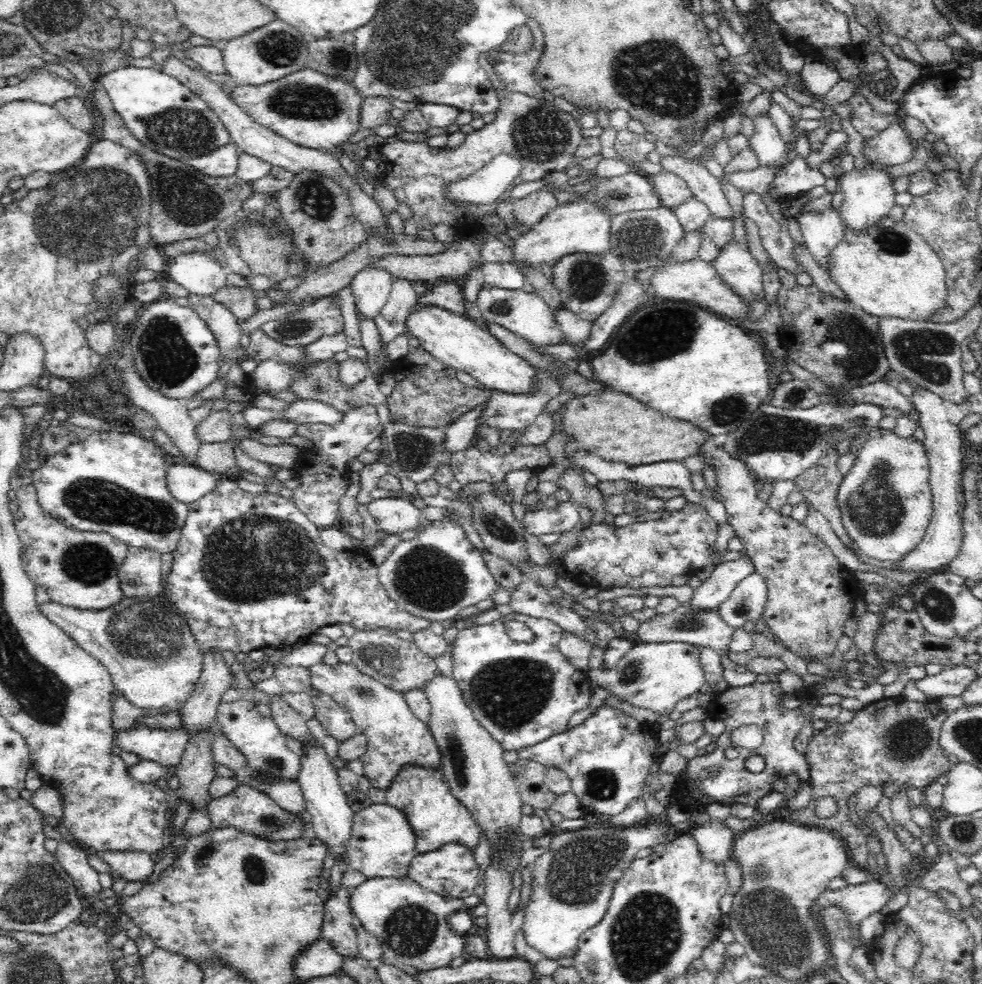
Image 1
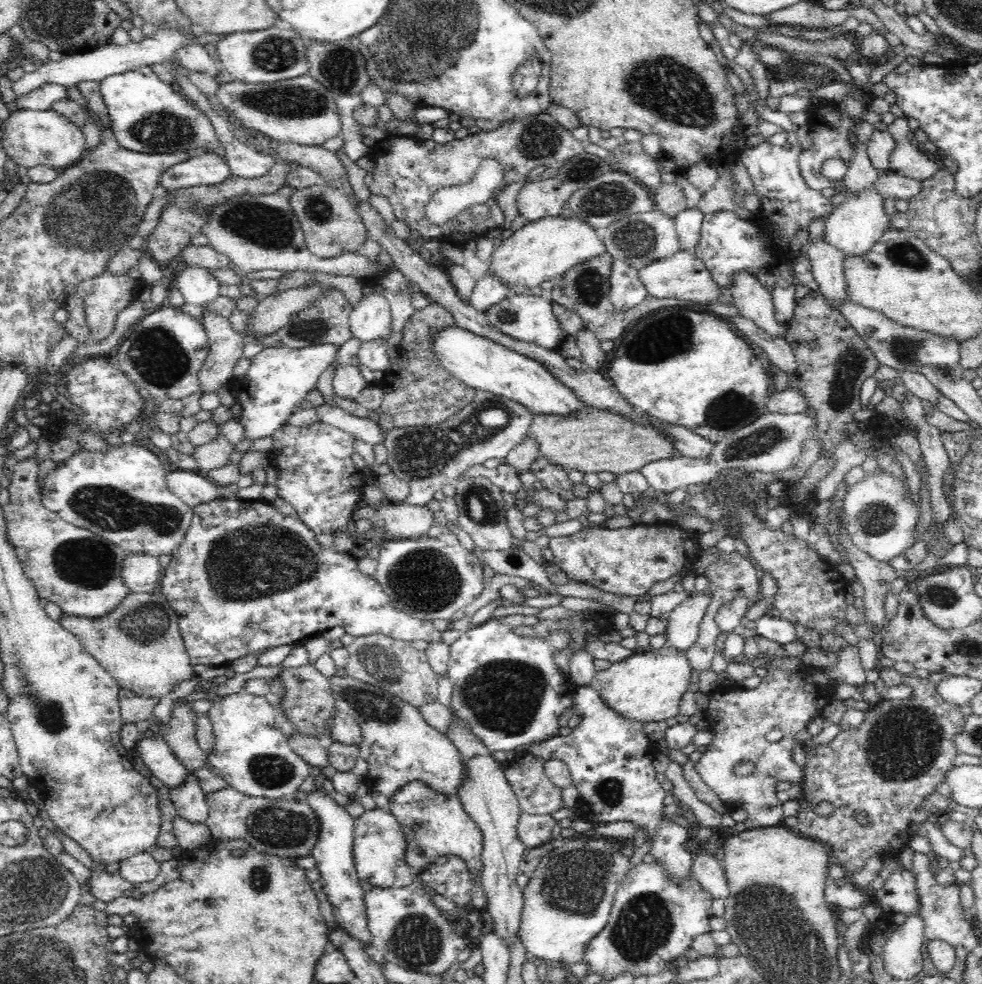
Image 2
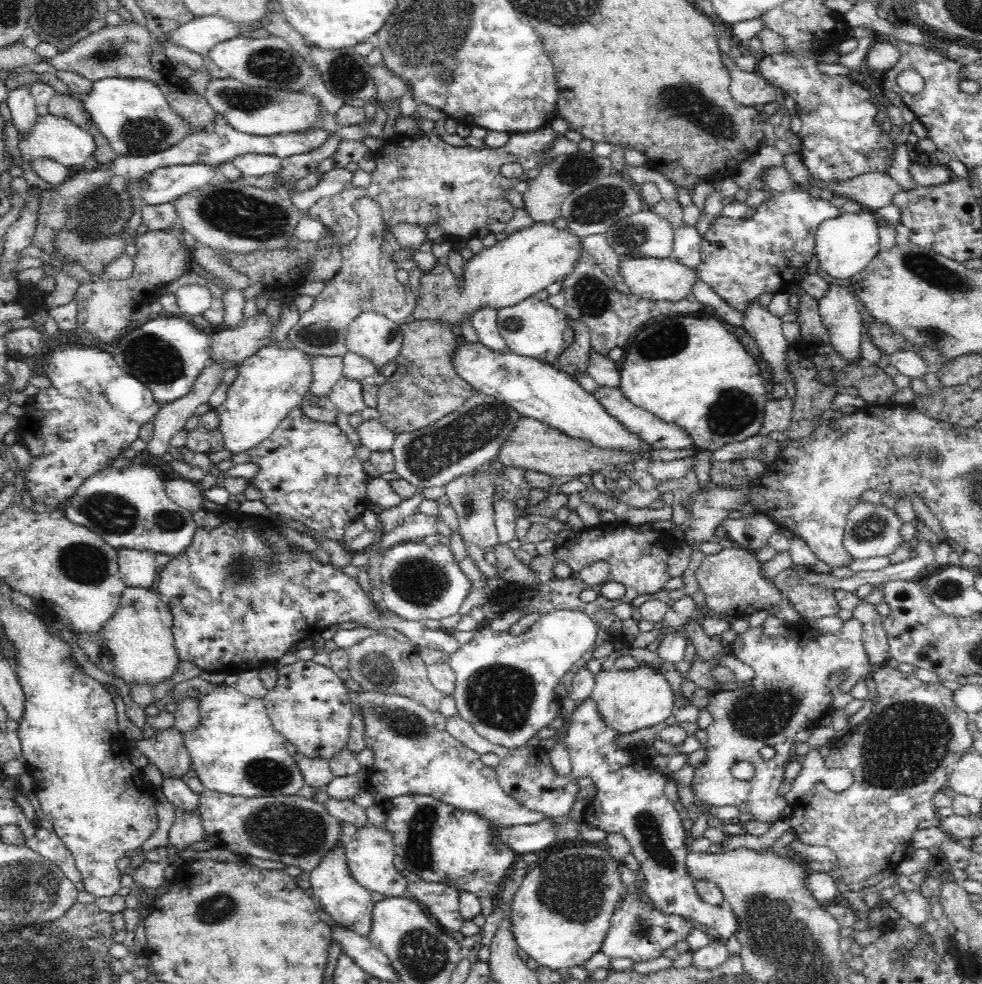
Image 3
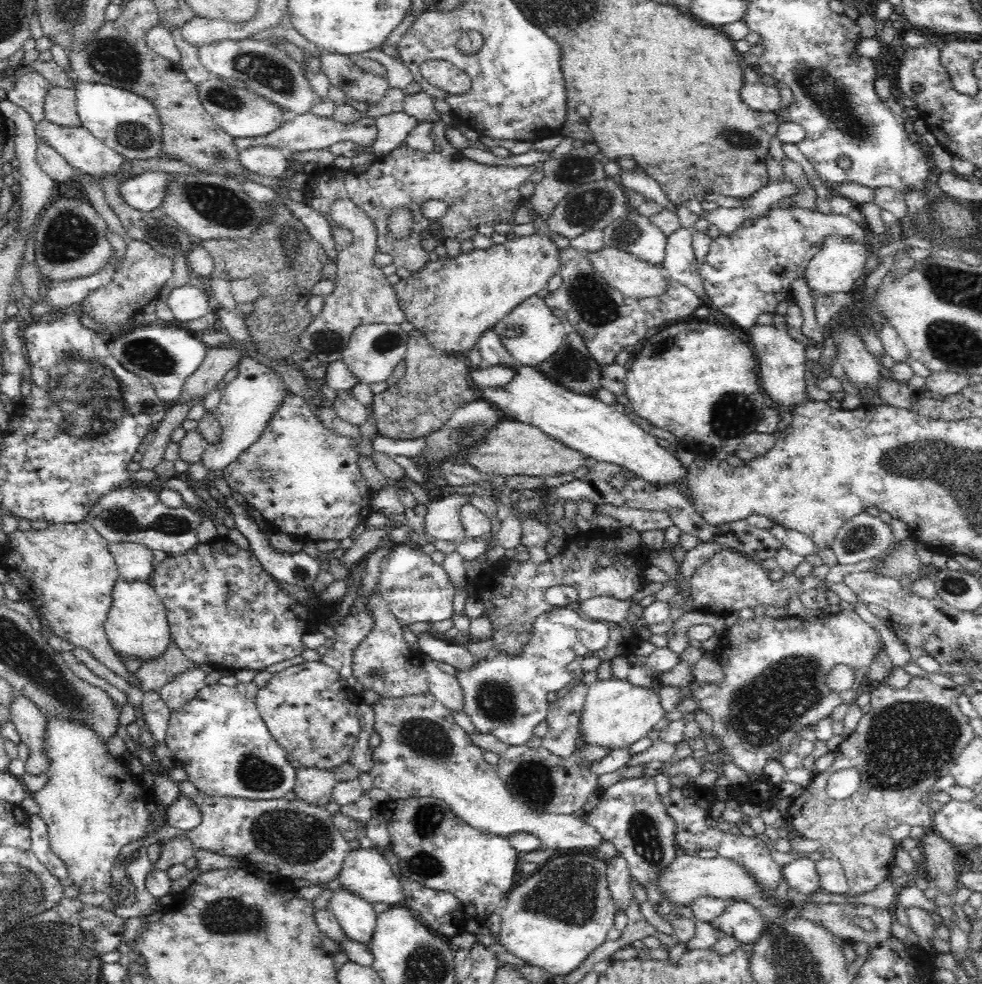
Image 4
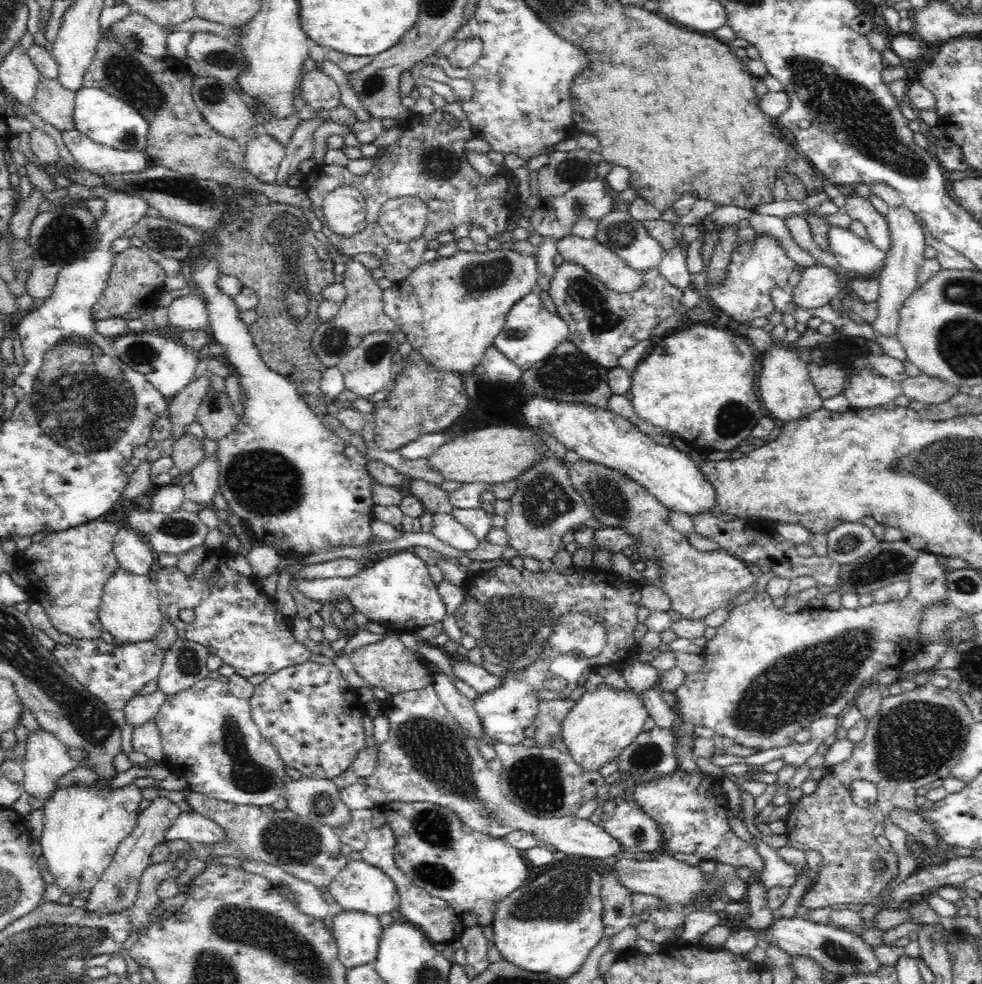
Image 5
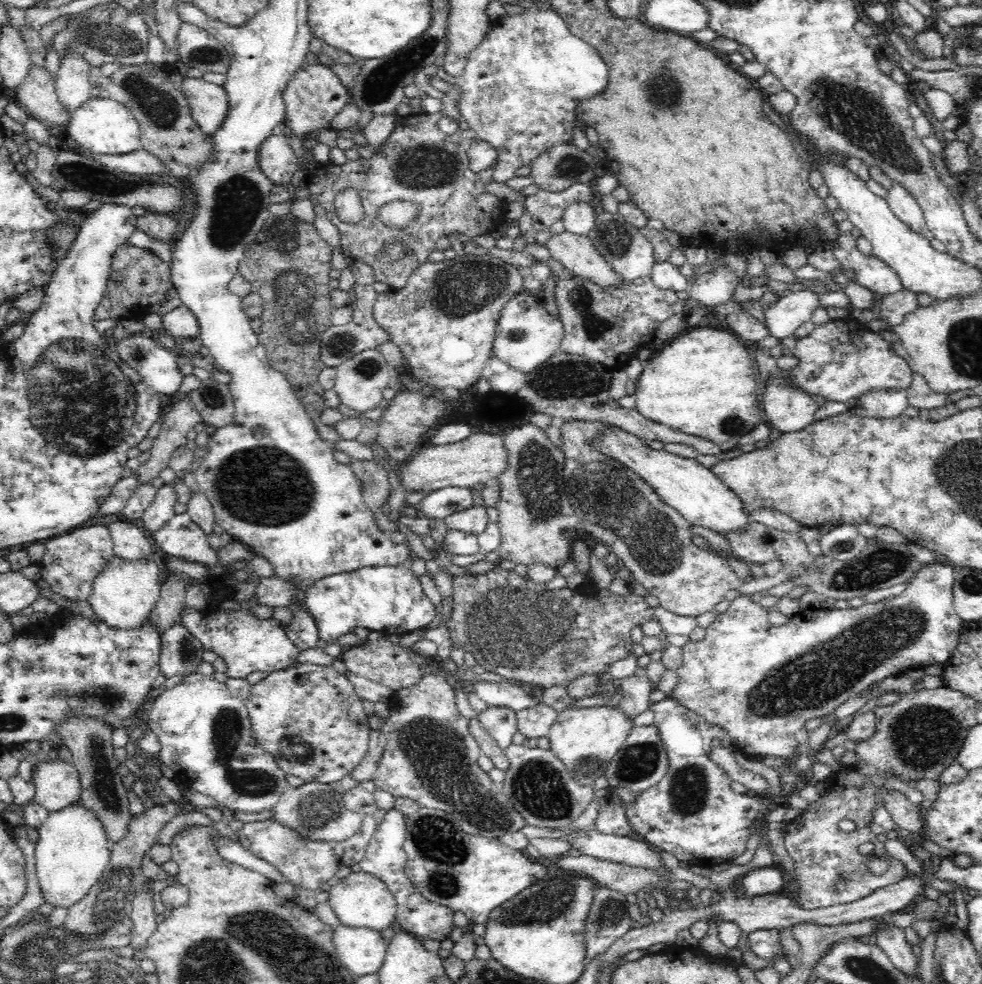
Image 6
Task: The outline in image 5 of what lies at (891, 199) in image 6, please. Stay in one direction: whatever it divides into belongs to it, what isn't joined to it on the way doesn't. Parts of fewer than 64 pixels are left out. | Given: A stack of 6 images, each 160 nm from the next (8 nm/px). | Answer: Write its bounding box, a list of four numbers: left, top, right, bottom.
[871,206,927,336]

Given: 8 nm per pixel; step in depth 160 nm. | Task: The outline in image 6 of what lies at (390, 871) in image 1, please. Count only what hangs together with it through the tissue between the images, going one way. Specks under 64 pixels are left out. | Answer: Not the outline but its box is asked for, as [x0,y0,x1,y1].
[327,871,398,932]

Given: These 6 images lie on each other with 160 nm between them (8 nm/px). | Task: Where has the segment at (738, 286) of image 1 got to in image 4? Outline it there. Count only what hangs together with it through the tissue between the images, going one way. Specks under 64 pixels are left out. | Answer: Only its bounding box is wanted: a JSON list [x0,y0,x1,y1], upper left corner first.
[749,324,814,406]

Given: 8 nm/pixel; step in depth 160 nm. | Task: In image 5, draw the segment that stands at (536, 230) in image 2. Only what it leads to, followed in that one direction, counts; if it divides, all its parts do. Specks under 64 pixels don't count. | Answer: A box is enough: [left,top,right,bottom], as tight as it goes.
[383,249,540,376]

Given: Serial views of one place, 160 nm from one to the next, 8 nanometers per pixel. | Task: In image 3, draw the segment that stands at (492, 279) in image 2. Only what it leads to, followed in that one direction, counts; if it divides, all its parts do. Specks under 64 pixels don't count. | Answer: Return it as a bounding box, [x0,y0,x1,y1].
[472,306,509,352]

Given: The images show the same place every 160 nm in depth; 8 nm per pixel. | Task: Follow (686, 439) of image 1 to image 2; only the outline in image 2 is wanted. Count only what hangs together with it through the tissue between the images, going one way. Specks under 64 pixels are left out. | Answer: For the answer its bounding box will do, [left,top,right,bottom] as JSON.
[523,407,676,475]

